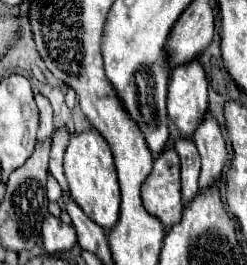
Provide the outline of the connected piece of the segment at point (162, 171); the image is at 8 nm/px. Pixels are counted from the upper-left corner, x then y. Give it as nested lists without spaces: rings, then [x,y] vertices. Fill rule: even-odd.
[[[166,148],[156,156],[154,168],[142,188],[142,202],[166,228],[180,222],[184,206],[180,200],[180,160],[174,148]]]

